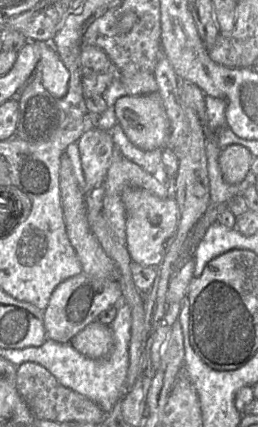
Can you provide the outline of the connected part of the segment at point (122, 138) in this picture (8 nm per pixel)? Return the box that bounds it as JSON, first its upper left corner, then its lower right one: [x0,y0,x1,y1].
[109,123,173,197]

